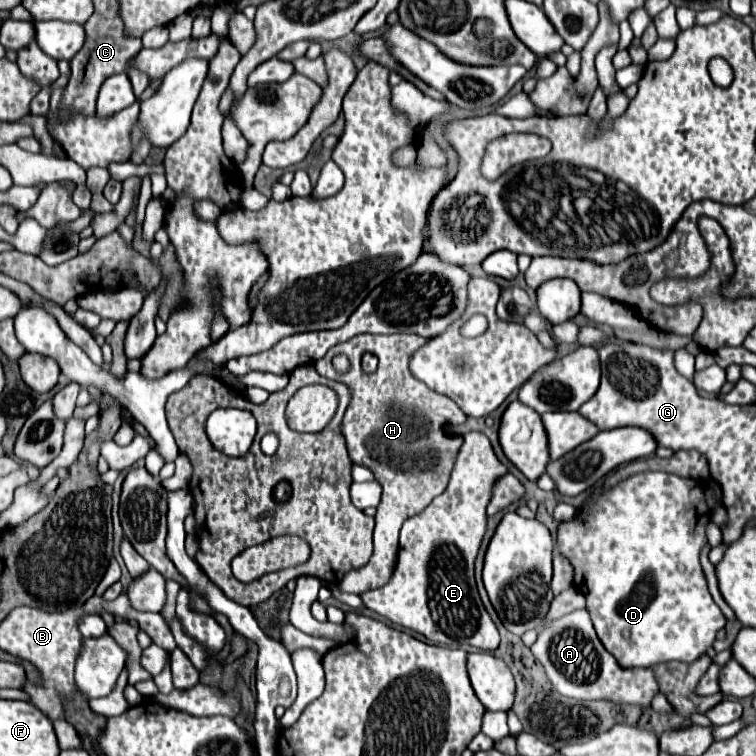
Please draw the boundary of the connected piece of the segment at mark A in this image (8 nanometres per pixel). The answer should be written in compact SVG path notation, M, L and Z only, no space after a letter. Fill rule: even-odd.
M577 609L549 627L545 627L531 647L533 655L541 661L551 679L553 687L579 701L613 701L617 705L639 705L649 707L653 697L659 693L659 685L653 669L645 667L621 667L615 657L597 641L587 609ZM587 671L587 673L585 673Z

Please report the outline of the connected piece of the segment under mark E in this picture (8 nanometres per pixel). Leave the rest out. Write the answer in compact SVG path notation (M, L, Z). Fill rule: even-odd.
M467 433L449 487L427 509L403 523L393 577L387 585L361 595L365 607L439 645L457 643L485 651L497 649L499 631L477 593L473 565L487 531L485 507L491 501L495 483L505 473L507 467L497 459L491 441L483 433Z

